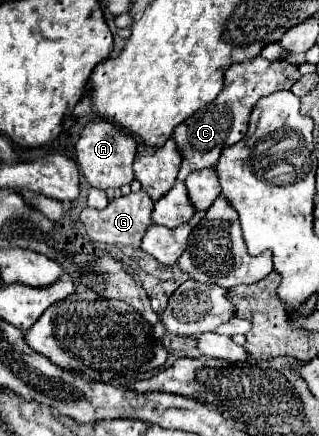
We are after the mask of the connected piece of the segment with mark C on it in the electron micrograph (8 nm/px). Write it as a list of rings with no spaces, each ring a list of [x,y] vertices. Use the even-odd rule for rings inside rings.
[[[260,55],[256,59],[248,59],[248,61],[228,67],[228,71],[224,73],[224,89],[210,103],[210,107],[196,111],[192,117],[188,117],[184,123],[180,123],[174,129],[172,139],[176,141],[178,151],[182,155],[178,179],[184,181],[188,177],[188,173],[192,173],[192,171],[214,167],[222,153],[222,147],[234,145],[246,135],[248,117],[250,117],[250,111],[256,105],[256,101],[262,99],[264,95],[270,95],[270,93],[276,93],[282,89],[290,89],[300,77],[302,75],[296,65],[292,65],[284,59],[266,61]]]

